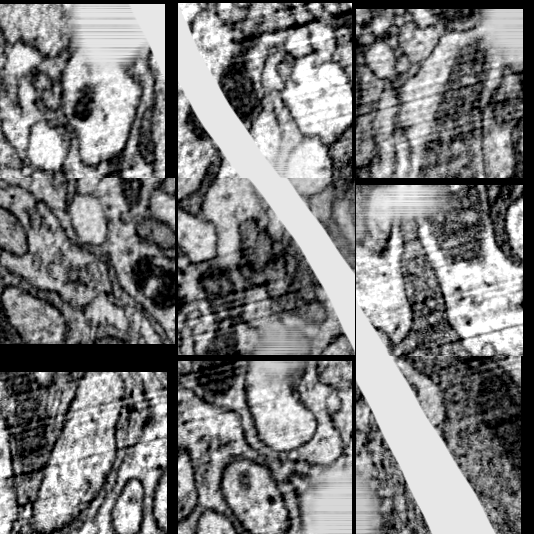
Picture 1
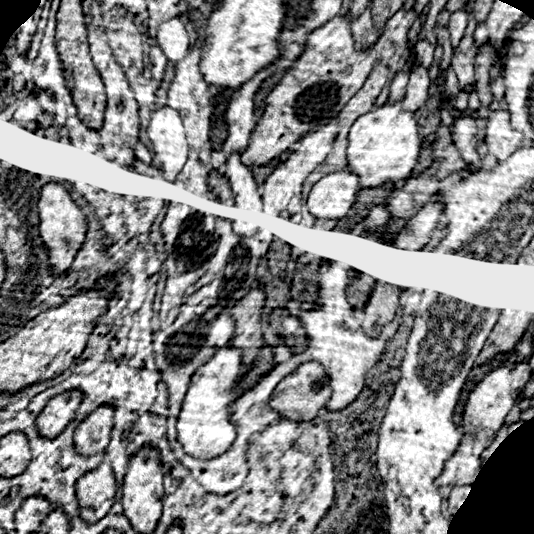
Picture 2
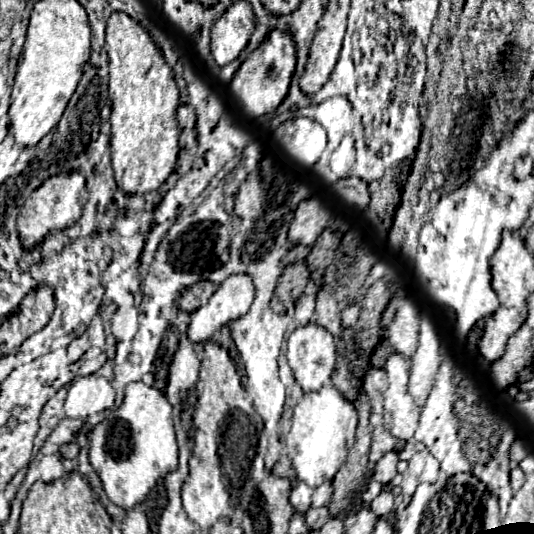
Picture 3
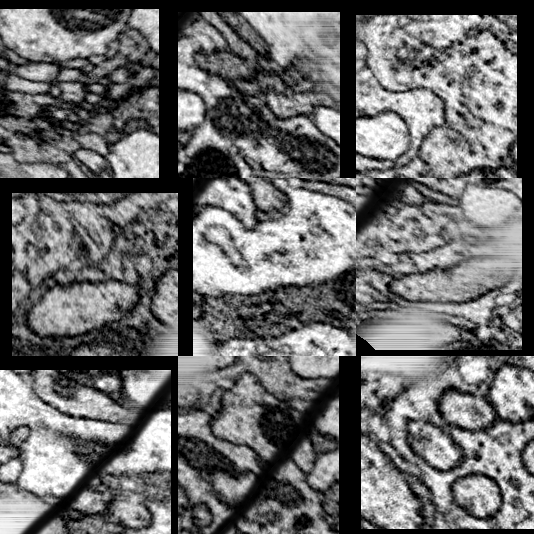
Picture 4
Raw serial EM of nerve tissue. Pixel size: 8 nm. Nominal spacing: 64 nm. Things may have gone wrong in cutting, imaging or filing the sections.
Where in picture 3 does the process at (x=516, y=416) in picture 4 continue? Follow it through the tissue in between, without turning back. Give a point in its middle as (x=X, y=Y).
(x=230, y=32)

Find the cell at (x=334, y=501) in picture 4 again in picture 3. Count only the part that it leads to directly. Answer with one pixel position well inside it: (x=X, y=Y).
(x=189, y=299)

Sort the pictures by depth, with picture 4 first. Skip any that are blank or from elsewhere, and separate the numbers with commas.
4, 2, 1, 3

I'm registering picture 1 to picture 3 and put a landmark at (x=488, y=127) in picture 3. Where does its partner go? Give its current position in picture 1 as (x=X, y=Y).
(x=516, y=404)

